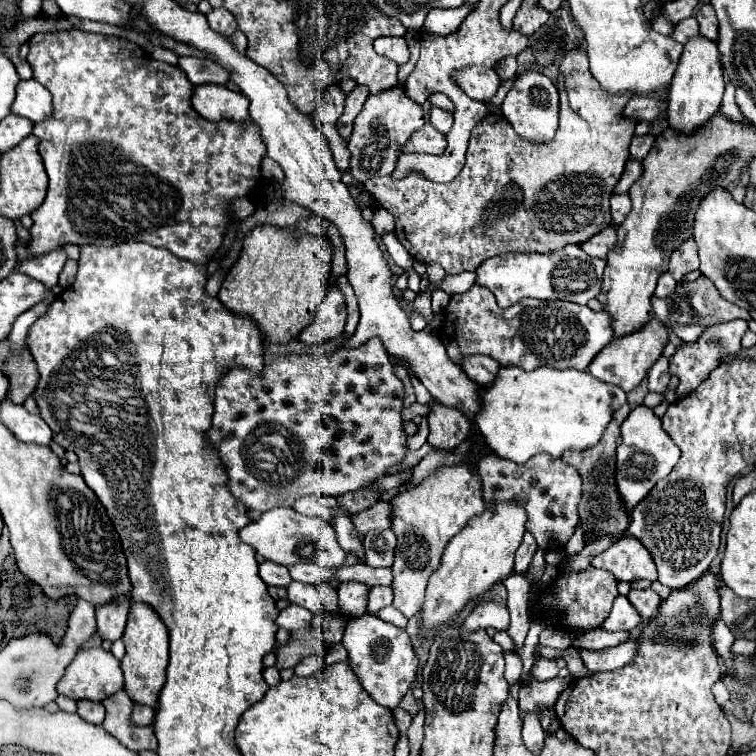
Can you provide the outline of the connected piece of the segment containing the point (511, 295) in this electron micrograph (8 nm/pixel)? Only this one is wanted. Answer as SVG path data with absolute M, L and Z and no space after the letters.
M565 245L549 253L505 253L487 259L475 271L475 285L487 287L499 307L509 307L525 297L535 299L561 299L587 305L601 291L605 261L587 255L579 245Z

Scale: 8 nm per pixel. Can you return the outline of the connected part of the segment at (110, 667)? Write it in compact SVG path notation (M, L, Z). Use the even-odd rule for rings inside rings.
M101 647L93 649L81 649L75 659L67 665L65 675L57 683L57 693L65 697L73 697L75 701L87 699L87 701L103 701L111 695L115 695L123 687L123 671L119 667L119 661L107 653Z

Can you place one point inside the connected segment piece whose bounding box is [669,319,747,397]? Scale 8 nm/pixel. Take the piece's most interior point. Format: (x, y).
(692, 364)

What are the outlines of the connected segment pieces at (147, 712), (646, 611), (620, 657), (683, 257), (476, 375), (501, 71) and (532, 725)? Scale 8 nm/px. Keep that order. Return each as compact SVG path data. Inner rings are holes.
M135 705L133 707L131 721L135 725L151 725L153 723L153 717L155 717L155 711L151 707L145 707L145 705Z
M631 589L629 601L643 619L651 619L653 615L657 615L657 609L661 605L661 597L653 589Z
M629 639L617 647L609 647L609 649L601 649L601 651L589 651L589 649L581 649L581 659L585 663L585 667L591 673L597 671L611 671L611 669L621 669L627 663L633 661L633 657L637 655L637 641Z
M687 239L677 251L673 251L671 263L669 263L669 273L673 275L675 281L681 281L681 277L693 269L699 269L697 243L693 239Z
M469 355L461 361L461 369L465 371L465 375L479 385L489 383L489 379L493 379L493 375L497 375L497 367L499 367L499 363L485 355Z
M505 57L505 59L495 67L495 71L497 71L501 83L505 83L507 79L513 79L513 77L515 77L515 69L517 69L515 57Z
M525 715L525 721L523 721L523 741L525 745L529 745L529 751L533 751L535 755L543 749L543 741L545 741L545 731L539 723L539 719L533 715Z

